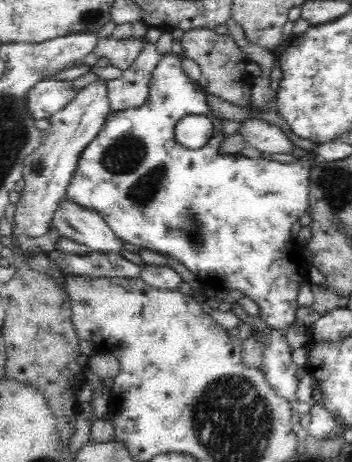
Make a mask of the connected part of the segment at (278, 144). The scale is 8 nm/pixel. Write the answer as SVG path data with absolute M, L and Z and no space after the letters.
M248 117L240 125L239 135L246 140L247 144L259 149L262 153L291 153L296 147L276 125L258 119L258 117Z

